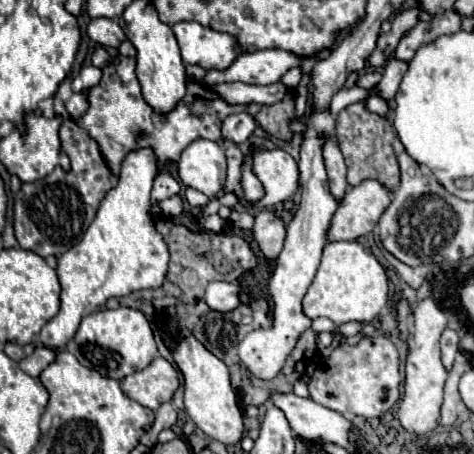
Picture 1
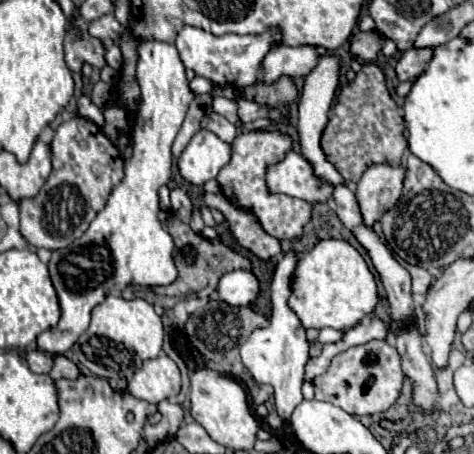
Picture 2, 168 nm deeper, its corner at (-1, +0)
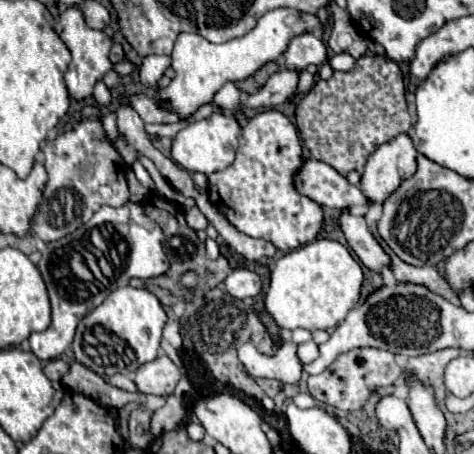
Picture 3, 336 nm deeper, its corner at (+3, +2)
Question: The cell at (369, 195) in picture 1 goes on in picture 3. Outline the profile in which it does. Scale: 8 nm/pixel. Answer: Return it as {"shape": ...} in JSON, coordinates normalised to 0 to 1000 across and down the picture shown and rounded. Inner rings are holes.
{"shape":[[[861,293],[835,297],[827,311],[806,315],[776,350],[764,381],[759,416],[781,443],[806,447],[840,407],[878,381],[873,315]]]}

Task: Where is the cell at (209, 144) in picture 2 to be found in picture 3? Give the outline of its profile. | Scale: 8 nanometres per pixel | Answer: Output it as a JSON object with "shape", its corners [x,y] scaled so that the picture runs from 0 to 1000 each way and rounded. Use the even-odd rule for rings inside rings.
{"shape":[[[447,249],[435,262],[422,267],[397,267],[363,315],[363,350],[384,363],[392,377],[418,377],[430,385],[468,377],[473,368],[494,359],[494,341],[502,328],[502,302],[506,302],[506,275],[494,253],[481,249]]]}

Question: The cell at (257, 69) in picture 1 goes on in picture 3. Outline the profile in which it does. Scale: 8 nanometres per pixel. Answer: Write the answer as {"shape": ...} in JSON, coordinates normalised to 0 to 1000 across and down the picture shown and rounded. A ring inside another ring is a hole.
{"shape":[[[658,73],[620,81],[612,90],[599,126],[603,126],[603,148],[612,148],[612,152],[646,152],[646,143],[654,143],[654,139],[679,143],[692,130],[684,90]]]}

